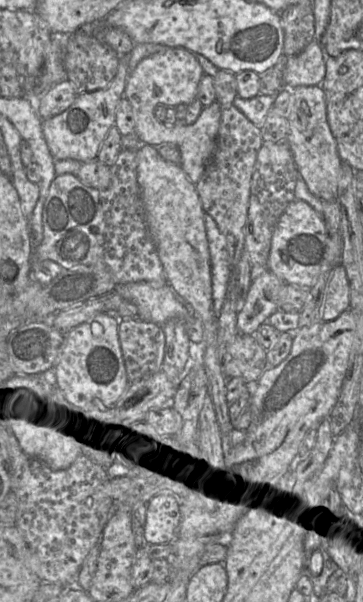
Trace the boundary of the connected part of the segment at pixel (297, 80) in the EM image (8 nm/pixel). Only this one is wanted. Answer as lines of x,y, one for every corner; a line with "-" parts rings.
317,41
310,42
296,56
284,59
283,88
320,86
326,73
326,61

